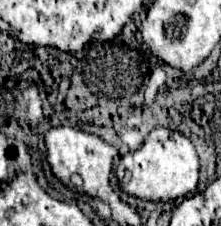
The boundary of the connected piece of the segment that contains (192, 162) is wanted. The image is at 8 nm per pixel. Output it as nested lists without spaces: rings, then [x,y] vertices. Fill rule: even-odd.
[[[155,128],[145,138],[143,146],[121,158],[115,168],[119,186],[123,192],[141,200],[175,200],[195,192],[199,180],[199,158],[189,138],[169,128]]]

